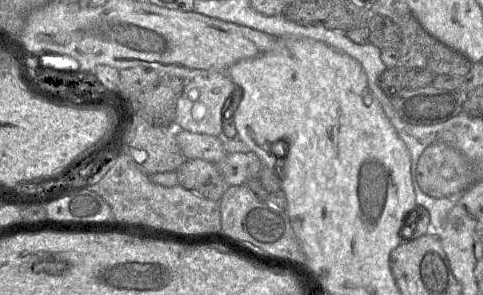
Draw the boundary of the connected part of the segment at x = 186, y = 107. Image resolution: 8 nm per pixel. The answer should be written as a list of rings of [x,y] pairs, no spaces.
[[[215,71],[190,80],[184,80],[183,90],[177,100],[174,128],[222,137],[223,113],[226,101],[234,91],[234,83],[225,71]]]

